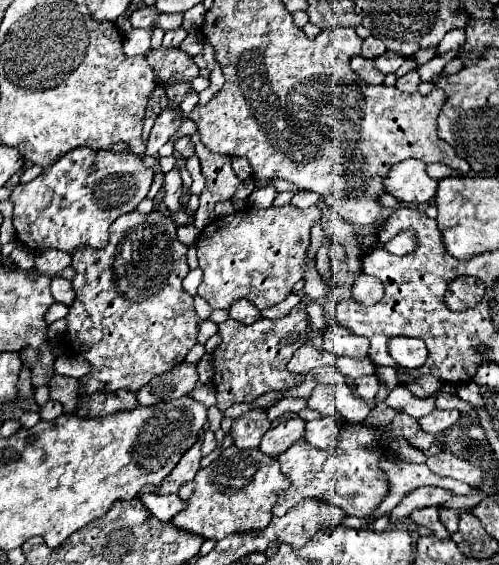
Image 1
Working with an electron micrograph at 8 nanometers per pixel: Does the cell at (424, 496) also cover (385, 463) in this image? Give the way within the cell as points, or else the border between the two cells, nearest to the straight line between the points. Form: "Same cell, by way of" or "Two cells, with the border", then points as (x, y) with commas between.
Two cells, with the border (390, 513), (409, 493), (411, 493), (411, 491), (414, 491), (419, 487), (443, 487), (444, 489), (449, 489), (450, 491), (453, 491), (454, 495)

